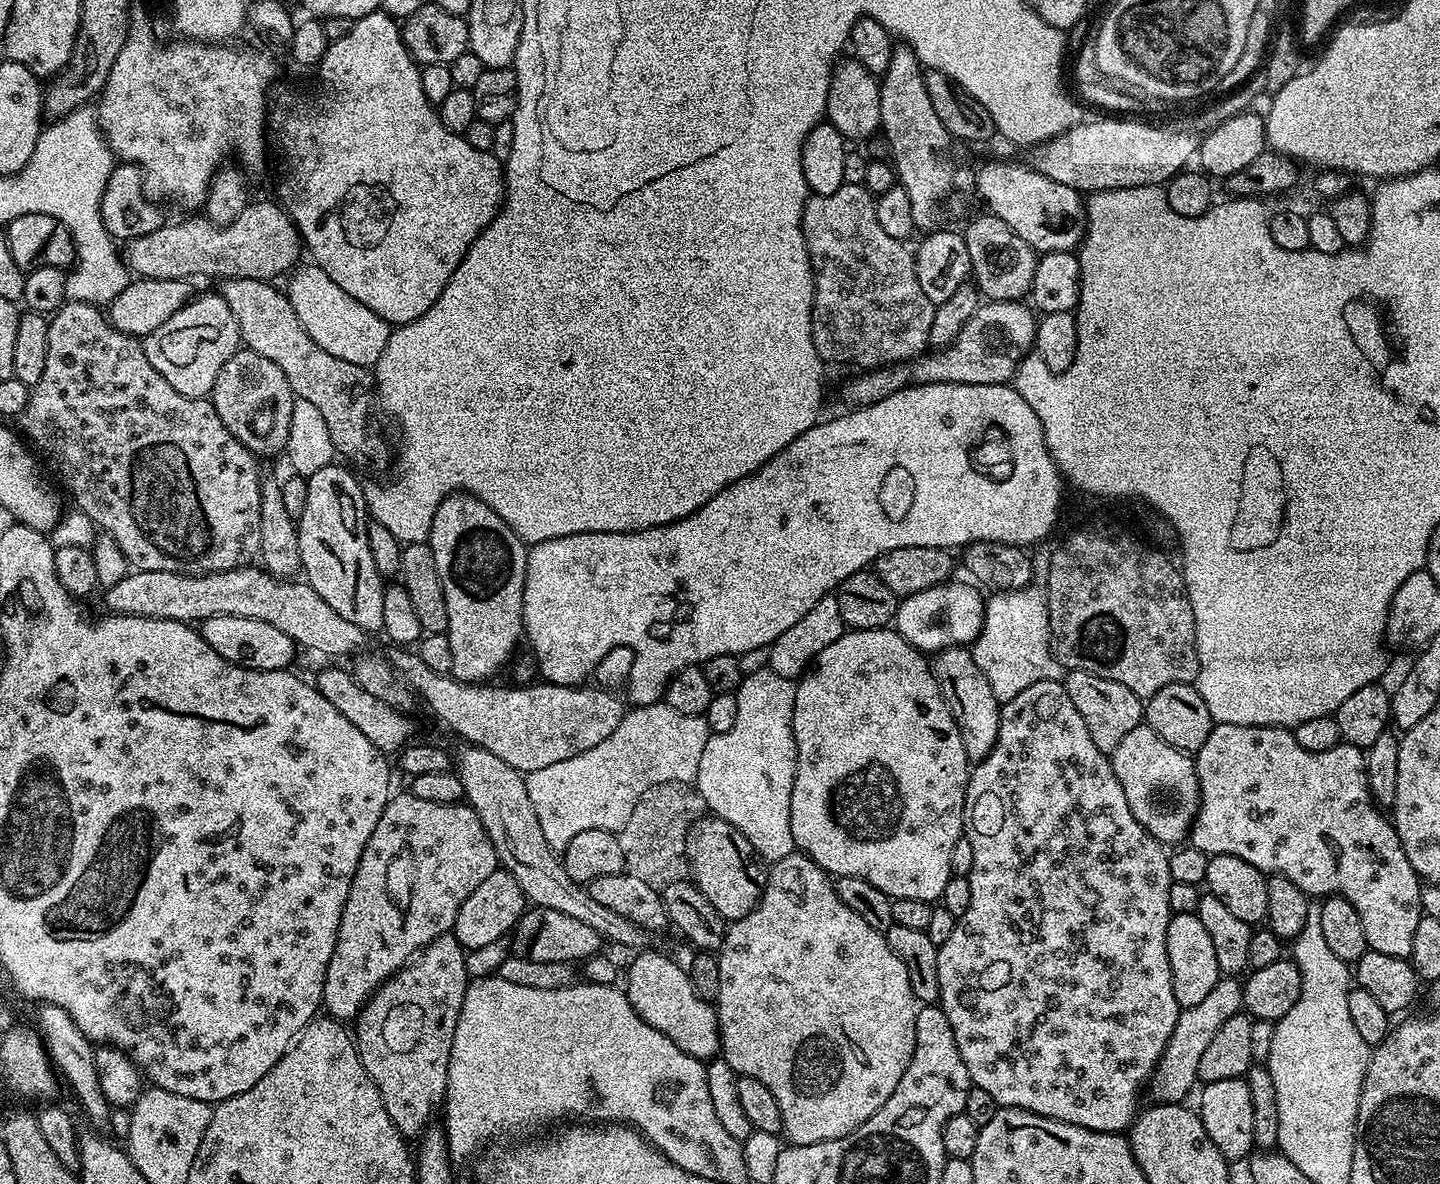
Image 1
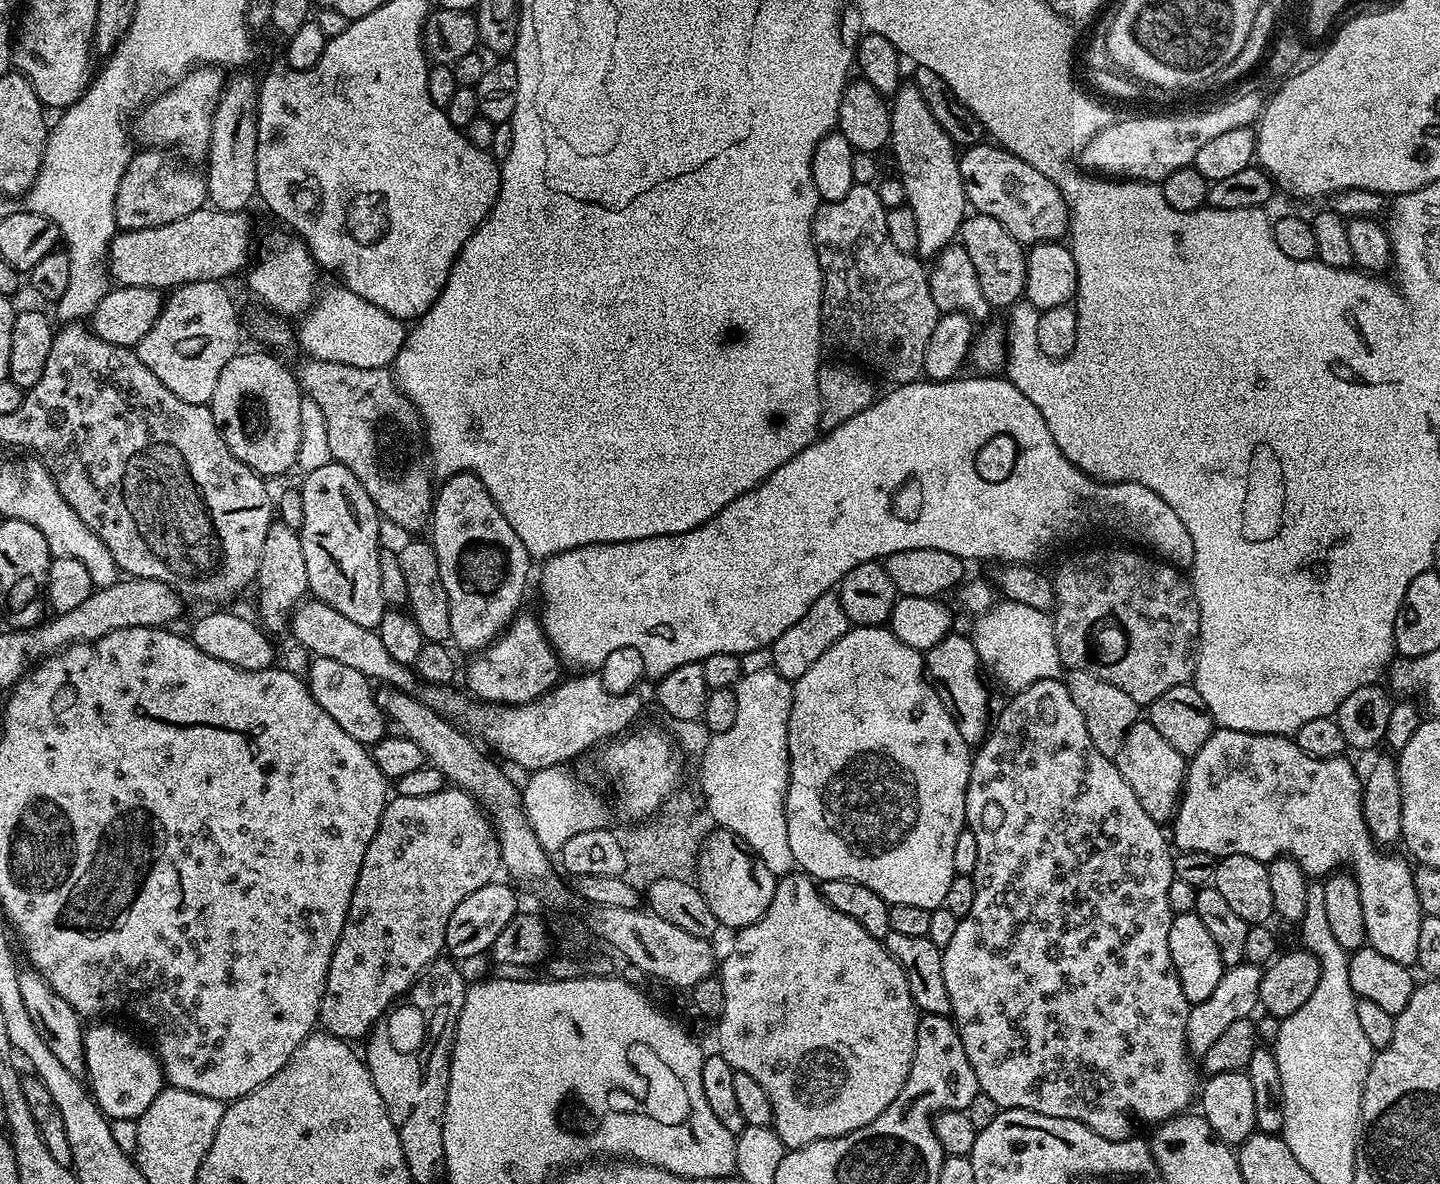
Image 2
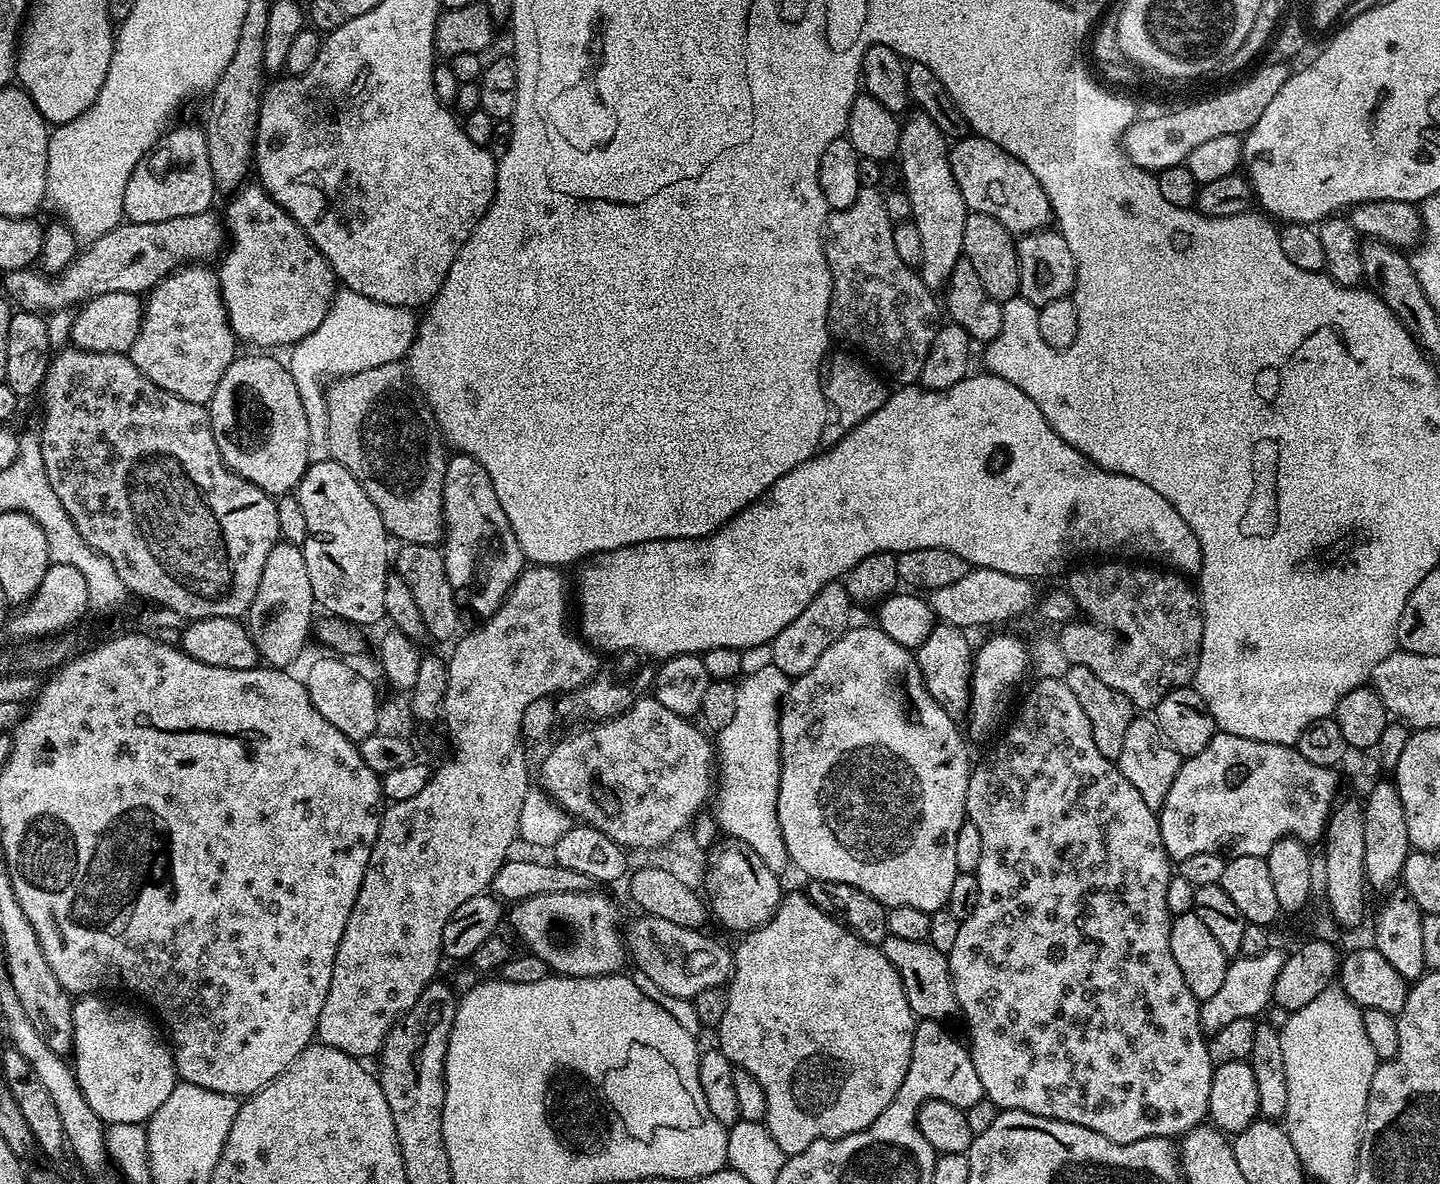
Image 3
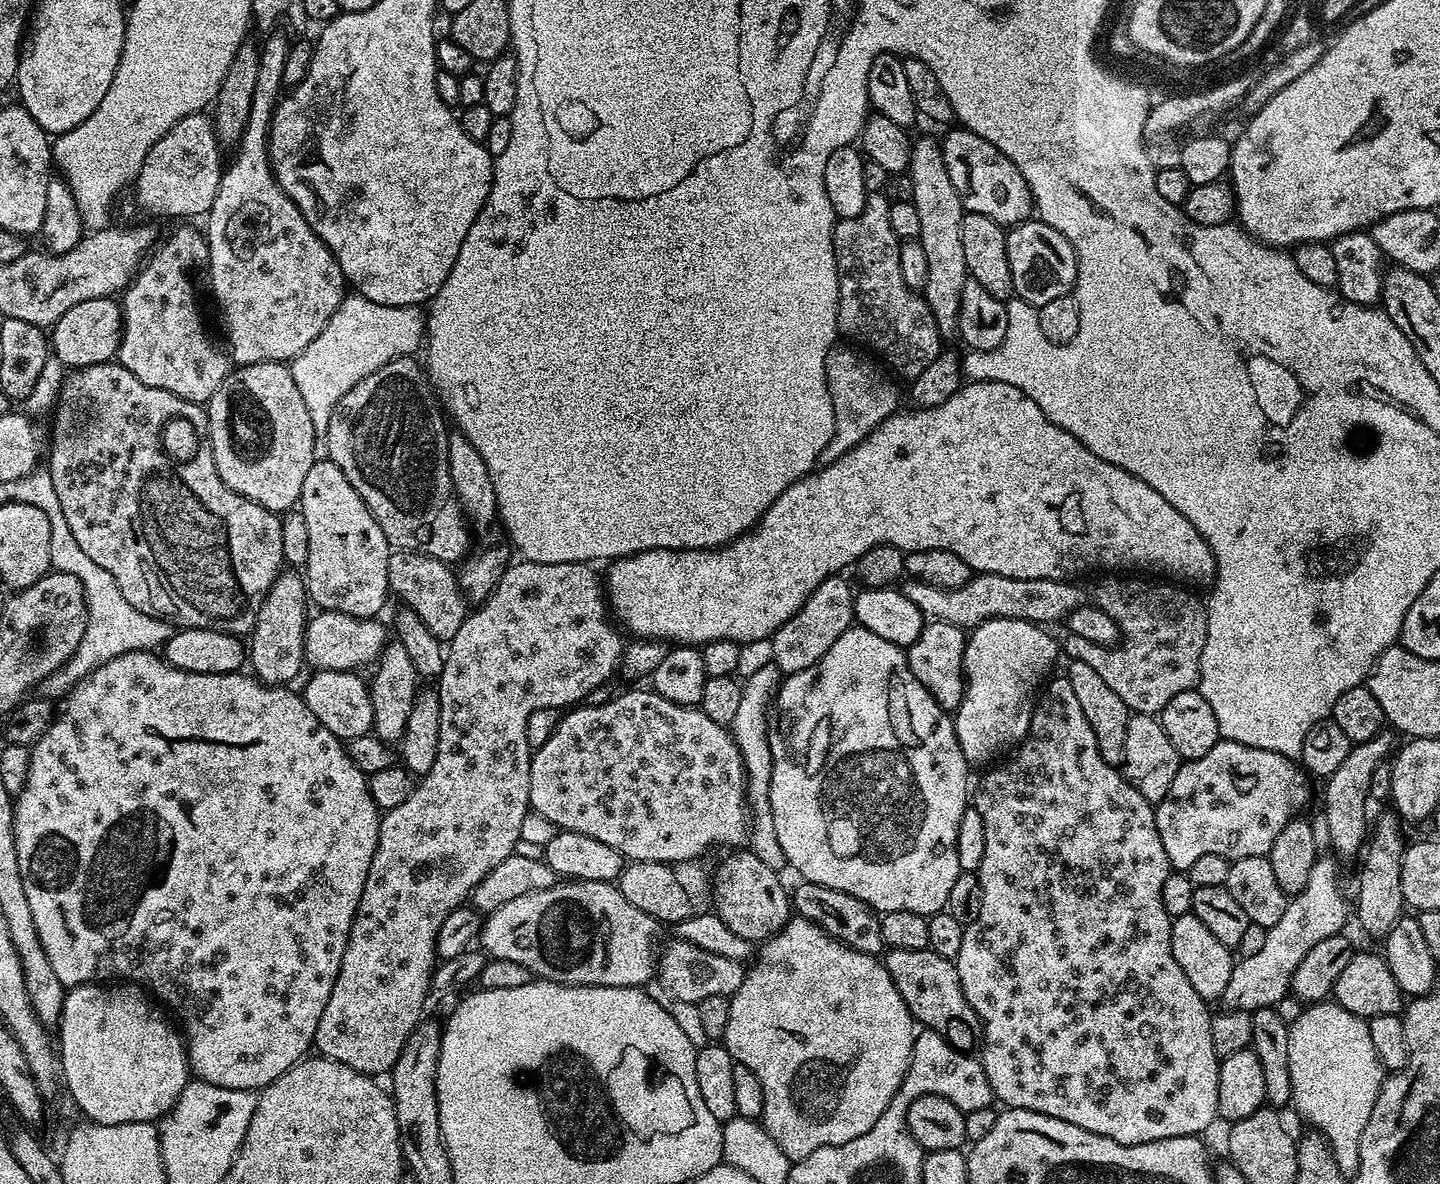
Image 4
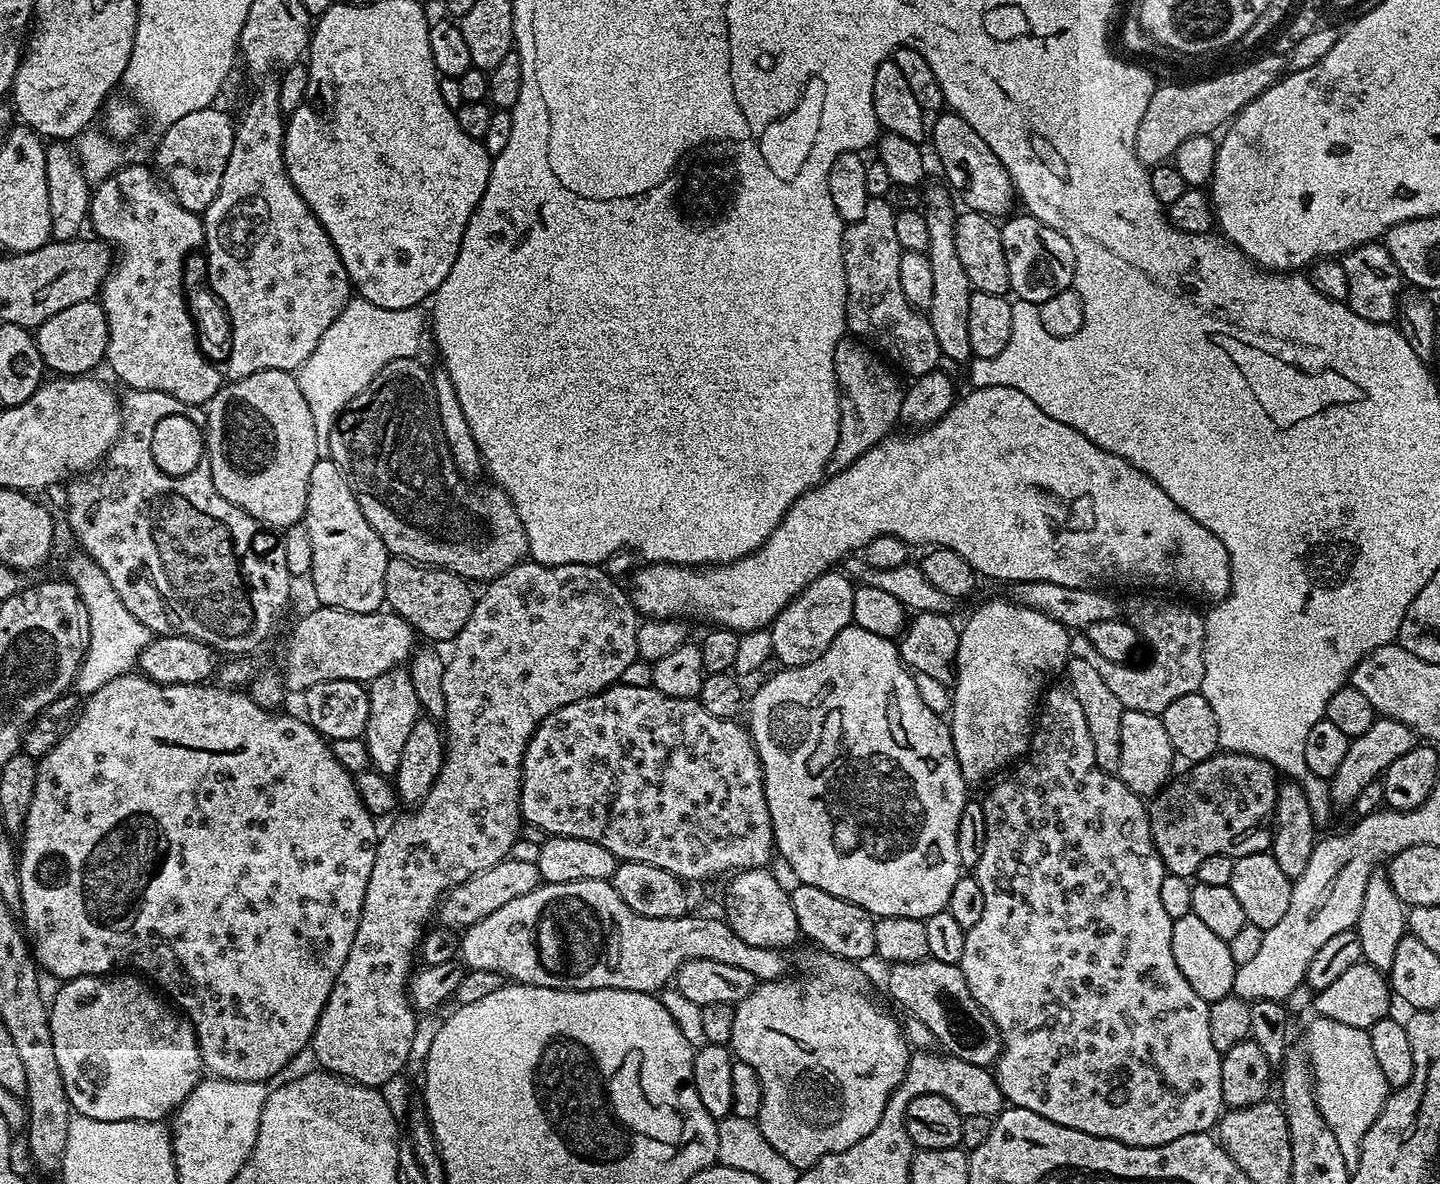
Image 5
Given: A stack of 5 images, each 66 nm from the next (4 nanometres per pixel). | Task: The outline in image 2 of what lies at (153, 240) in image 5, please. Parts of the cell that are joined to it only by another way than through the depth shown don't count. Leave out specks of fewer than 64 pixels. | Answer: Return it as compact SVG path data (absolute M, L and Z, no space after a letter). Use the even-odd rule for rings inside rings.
M199 280L171 289L150 332L134 349L137 358L156 375L158 382L162 382L170 394L178 394L182 402L208 404L214 394L214 386L218 386L218 374L222 374L222 366L226 366L226 362L230 362L230 358L241 351L240 320L236 317L236 304L224 287L218 280Z

